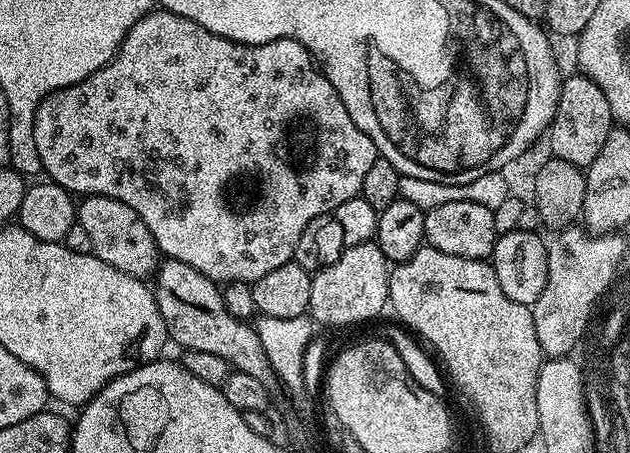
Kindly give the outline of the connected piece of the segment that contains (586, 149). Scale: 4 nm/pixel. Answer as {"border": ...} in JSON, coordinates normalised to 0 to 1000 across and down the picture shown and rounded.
{"border":[[[900,163],[892,179],[879,265],[870,283],[871,340],[889,355],[902,355],[902,364],[933,371],[940,355],[946,355],[946,344],[952,340],[959,311],[965,311],[965,294],[975,278],[975,254],[968,245],[965,219],[959,205],[952,205],[949,190],[927,163]]]}

